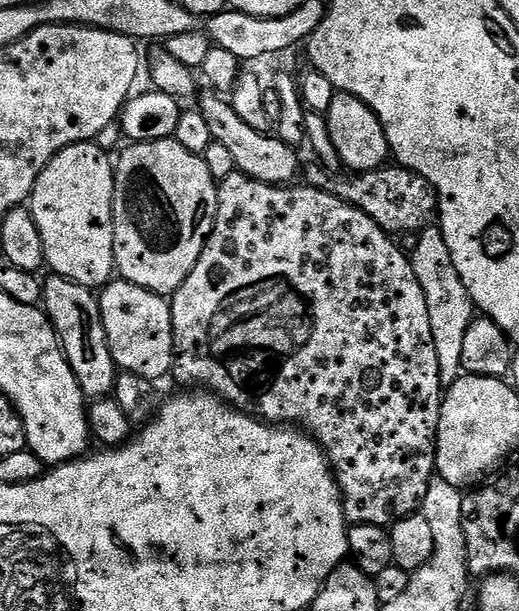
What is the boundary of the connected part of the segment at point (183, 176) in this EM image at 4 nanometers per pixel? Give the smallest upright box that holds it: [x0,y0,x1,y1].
[112,139,218,295]

